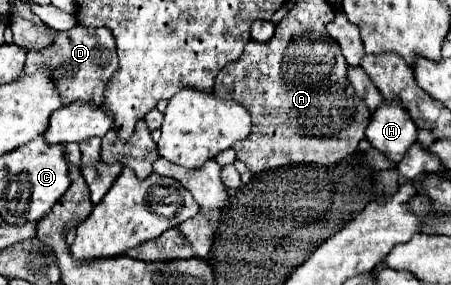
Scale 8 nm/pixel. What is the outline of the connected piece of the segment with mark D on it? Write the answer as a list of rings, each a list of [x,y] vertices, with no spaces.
[[[76,24],[72,30],[53,32],[54,42],[52,42],[52,46],[44,48],[44,54],[42,54],[42,50],[28,52],[24,72],[34,70],[40,62],[48,62],[48,58],[52,58],[52,66],[56,66],[56,86],[60,90],[60,98],[64,104],[70,104],[74,100],[88,100],[92,104],[102,104],[108,80],[118,66],[116,42],[114,42],[112,30]]]

